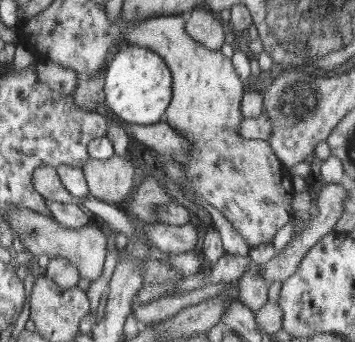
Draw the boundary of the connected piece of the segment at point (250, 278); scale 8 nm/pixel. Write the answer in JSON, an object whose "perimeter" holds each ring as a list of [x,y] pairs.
{"perimeter":[[[252,260],[248,270],[237,281],[241,304],[248,307],[254,314],[269,301],[269,285],[264,278],[258,276],[258,271],[260,271],[260,265]]]}

